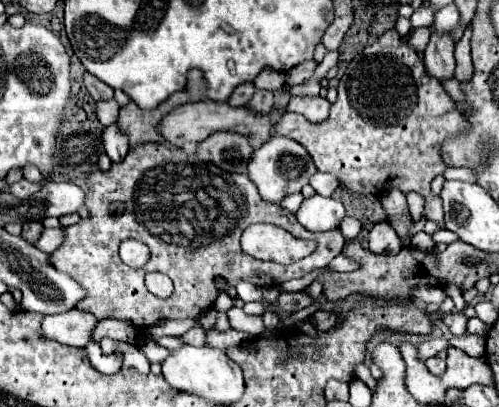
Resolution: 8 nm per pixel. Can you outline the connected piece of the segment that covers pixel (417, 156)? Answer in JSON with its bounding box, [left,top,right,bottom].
[276,29,470,223]

